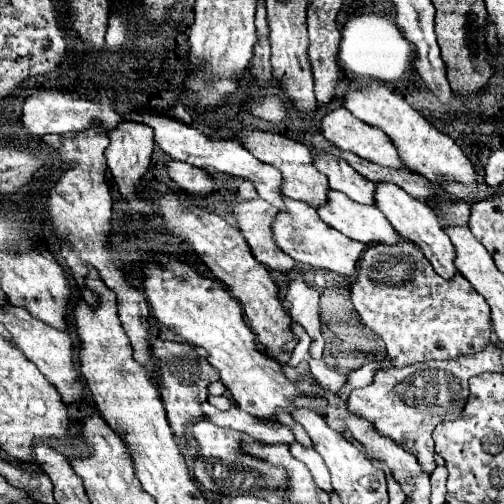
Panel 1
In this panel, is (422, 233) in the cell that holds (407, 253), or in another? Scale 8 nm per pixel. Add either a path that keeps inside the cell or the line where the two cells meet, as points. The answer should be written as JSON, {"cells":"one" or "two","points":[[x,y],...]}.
{"cells":"two","points":[[399,236],[403,236],[417,247],[420,247],[421,251],[424,252],[424,256],[428,258],[434,270],[442,278],[452,279],[457,271]]}

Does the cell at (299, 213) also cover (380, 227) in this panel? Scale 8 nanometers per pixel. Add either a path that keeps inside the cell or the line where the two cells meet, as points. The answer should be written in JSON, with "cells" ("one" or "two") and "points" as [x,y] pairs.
{"cells":"two","points":[[315,207],[317,215],[328,226],[335,228],[338,232],[352,240],[367,245]]}

